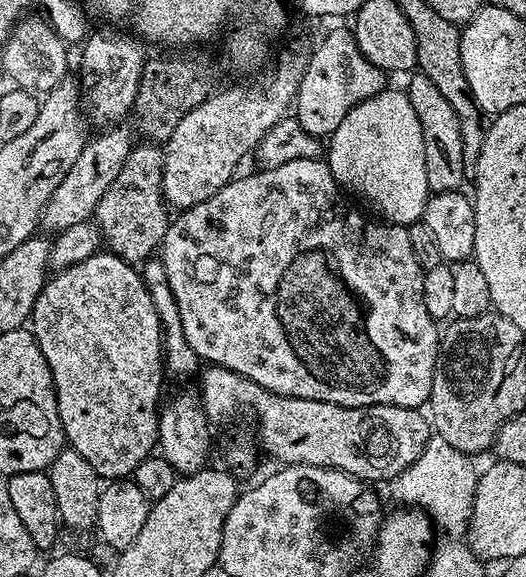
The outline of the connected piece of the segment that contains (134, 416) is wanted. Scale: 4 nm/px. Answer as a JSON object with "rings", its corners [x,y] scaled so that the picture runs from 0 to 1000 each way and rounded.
{"rings":[[[205,433],[184,437],[173,447],[165,447],[133,464],[114,466],[106,475],[95,477],[87,484],[74,516],[67,516],[59,574],[65,586],[70,588],[74,607],[82,607],[82,620],[89,620],[89,634],[97,641],[101,674],[108,685],[108,709],[129,775],[143,778],[173,806],[173,815],[181,815],[181,821],[188,821],[202,834],[213,835],[251,827],[259,820],[260,809],[272,799],[285,795],[300,775],[298,724],[302,702],[310,693],[310,685],[306,686],[306,652],[310,653],[306,560],[302,558],[302,544],[295,537],[295,523],[287,523],[287,510],[279,503],[266,470],[230,444],[217,444]]]}

